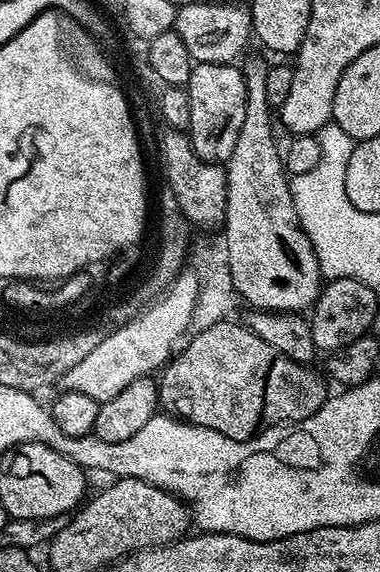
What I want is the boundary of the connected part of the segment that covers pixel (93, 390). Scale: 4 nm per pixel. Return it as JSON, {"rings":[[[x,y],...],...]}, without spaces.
{"rings":[[[183,270],[155,303],[149,304],[128,324],[109,330],[109,335],[105,334],[86,358],[66,369],[59,386],[65,391],[86,393],[86,397],[94,397],[94,401],[101,404],[118,397],[118,393],[122,393],[130,381],[146,379],[159,372],[173,358],[178,344],[193,326],[192,315],[195,313],[196,301],[200,298],[201,287],[201,276],[193,271]]]}

